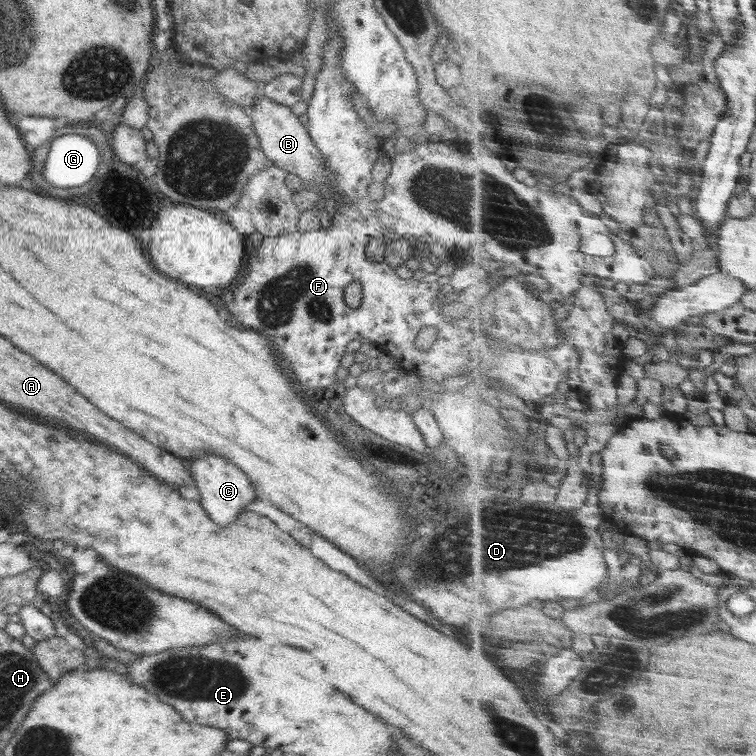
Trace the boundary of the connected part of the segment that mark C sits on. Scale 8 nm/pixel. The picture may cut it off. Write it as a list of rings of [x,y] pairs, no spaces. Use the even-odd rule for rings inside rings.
[[[204,456],[202,460],[192,460],[186,463],[200,493],[199,504],[208,516],[222,528],[236,526],[240,520],[240,514],[257,499],[254,485],[246,473],[242,472],[238,466],[234,466],[232,462],[224,458],[216,458],[216,456]]]

